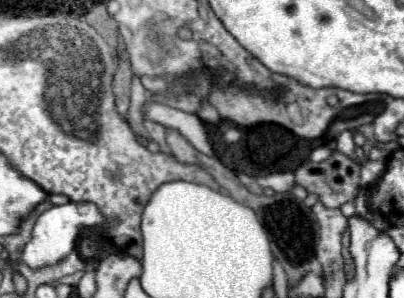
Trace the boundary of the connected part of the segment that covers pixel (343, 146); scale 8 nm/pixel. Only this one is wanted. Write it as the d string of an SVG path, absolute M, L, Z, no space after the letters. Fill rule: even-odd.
M344 130L340 136L338 136L338 152L346 154L348 158L356 158L356 144L352 140L352 132L350 130Z

